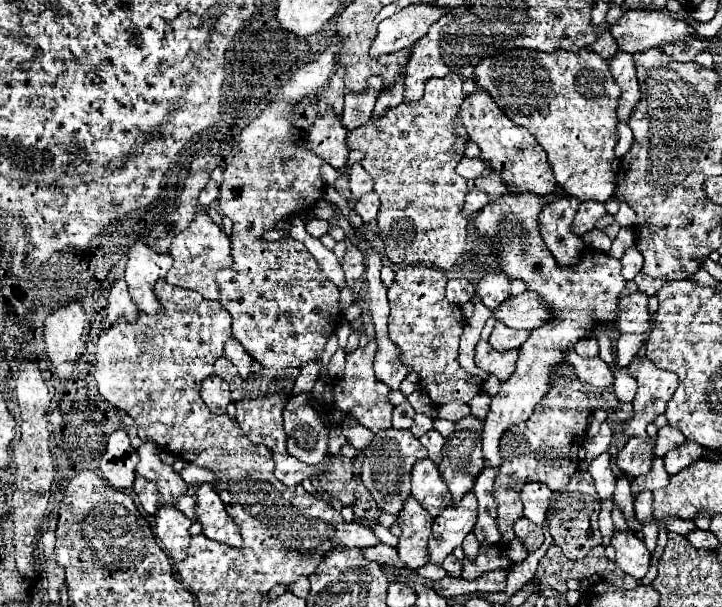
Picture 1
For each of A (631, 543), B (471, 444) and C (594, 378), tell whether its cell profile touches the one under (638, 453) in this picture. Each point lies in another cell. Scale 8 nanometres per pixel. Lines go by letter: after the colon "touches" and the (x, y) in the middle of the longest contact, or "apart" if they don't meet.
A: apart
B: apart
C: apart

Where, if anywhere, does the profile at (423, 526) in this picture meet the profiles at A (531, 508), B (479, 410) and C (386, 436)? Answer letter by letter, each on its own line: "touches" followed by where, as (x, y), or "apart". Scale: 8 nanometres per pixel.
A: apart
B: apart
C: touches (404, 504)

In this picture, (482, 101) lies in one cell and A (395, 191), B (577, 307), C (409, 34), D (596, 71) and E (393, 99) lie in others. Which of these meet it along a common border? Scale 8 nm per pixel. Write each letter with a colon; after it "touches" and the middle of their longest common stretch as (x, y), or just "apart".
A: touches (461, 120)
B: touches (526, 193)
C: apart
D: touches (525, 129)
E: apart

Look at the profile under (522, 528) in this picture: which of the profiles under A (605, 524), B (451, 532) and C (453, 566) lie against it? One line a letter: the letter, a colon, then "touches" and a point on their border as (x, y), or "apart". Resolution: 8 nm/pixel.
A: apart
B: apart
C: apart

